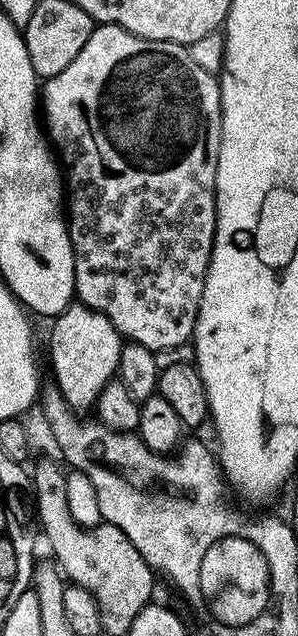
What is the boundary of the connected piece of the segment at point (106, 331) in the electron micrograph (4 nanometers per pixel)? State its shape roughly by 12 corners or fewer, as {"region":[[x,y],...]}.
{"region":[[80,302],[52,317],[55,387],[78,414],[117,375],[123,337]]}

